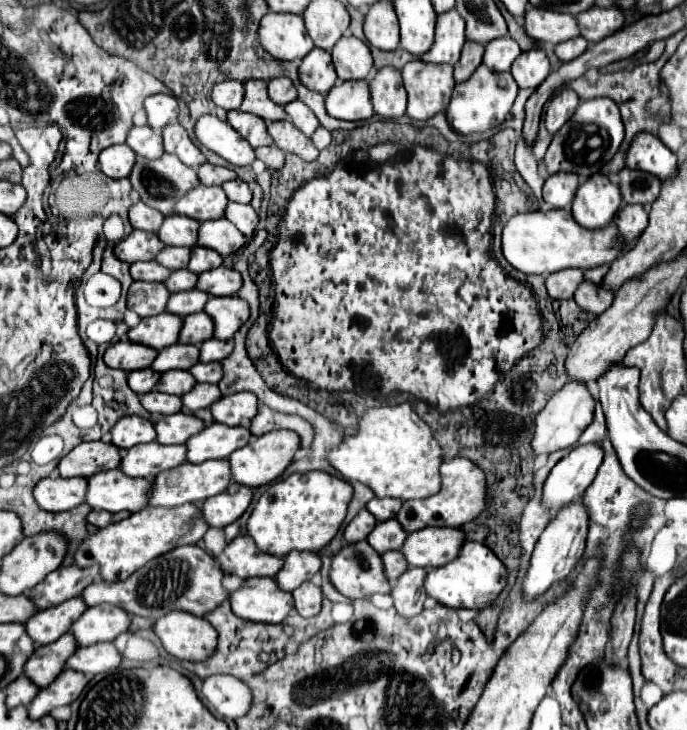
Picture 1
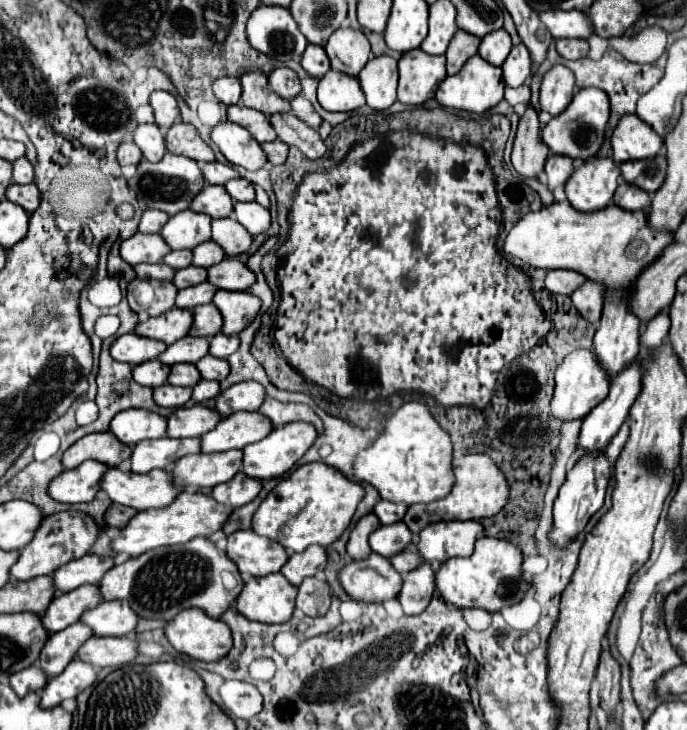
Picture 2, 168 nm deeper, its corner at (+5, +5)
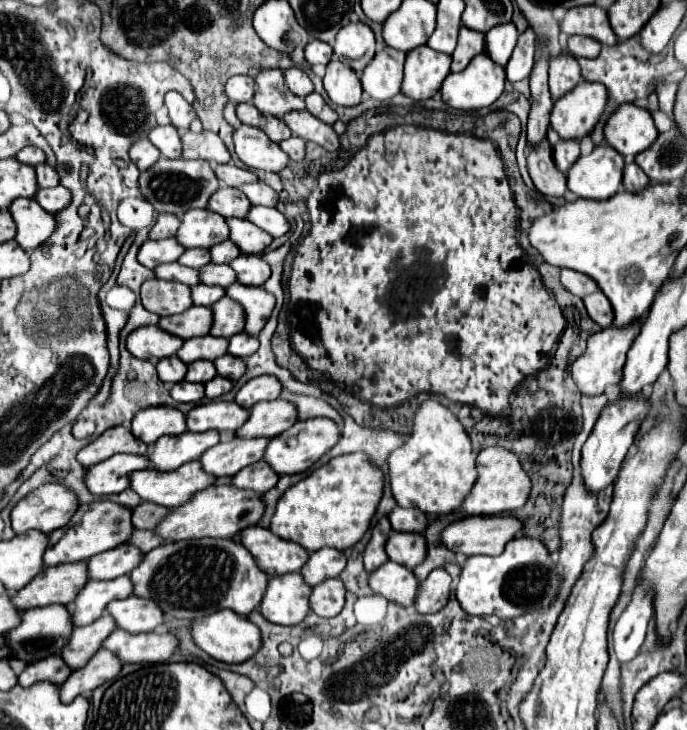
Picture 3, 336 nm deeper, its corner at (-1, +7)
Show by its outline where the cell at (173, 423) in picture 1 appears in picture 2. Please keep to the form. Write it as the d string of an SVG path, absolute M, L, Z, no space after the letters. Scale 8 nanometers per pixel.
M202 405L180 407L168 417L168 437L202 437L202 433L214 429L220 419L220 413Z

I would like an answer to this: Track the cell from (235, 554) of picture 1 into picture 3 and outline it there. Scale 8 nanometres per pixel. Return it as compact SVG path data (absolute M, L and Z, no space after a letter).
M260 525L242 529L240 543L252 553L256 565L270 577L300 571L302 563L308 559L308 551L304 551L304 547L284 541Z

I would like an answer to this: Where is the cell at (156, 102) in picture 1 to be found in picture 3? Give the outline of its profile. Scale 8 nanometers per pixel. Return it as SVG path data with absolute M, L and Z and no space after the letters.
M168 91L164 95L164 105L168 109L168 115L170 115L172 125L178 127L178 129L188 129L188 125L196 117L192 105L180 93L176 93L176 91Z

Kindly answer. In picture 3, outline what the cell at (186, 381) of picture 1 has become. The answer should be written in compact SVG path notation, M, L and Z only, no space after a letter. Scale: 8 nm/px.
M194 361L188 365L188 373L186 373L186 381L192 383L206 383L212 377L216 377L216 369L212 361Z

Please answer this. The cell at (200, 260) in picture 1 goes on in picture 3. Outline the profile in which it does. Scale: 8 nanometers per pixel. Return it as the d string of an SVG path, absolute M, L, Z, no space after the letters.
M226 239L218 245L214 245L210 249L210 255L212 255L212 263L230 263L232 259L236 259L240 255L240 249L236 249L230 239Z

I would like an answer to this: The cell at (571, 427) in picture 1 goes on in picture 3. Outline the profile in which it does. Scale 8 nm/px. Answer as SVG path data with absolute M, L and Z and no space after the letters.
M606 327L606 329L600 329L598 333L594 333L588 339L588 349L584 351L584 355L580 355L570 365L570 375L572 375L578 391L584 397L602 395L608 385L620 383L622 367L626 363L626 353L628 353L628 347L632 345L632 339L636 337L636 331L638 331L638 327L626 327L624 331L616 331L614 327Z

